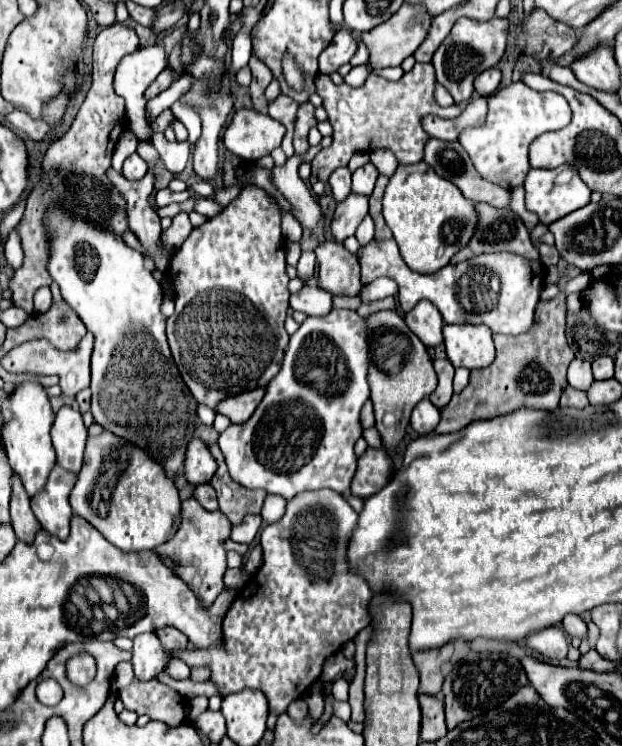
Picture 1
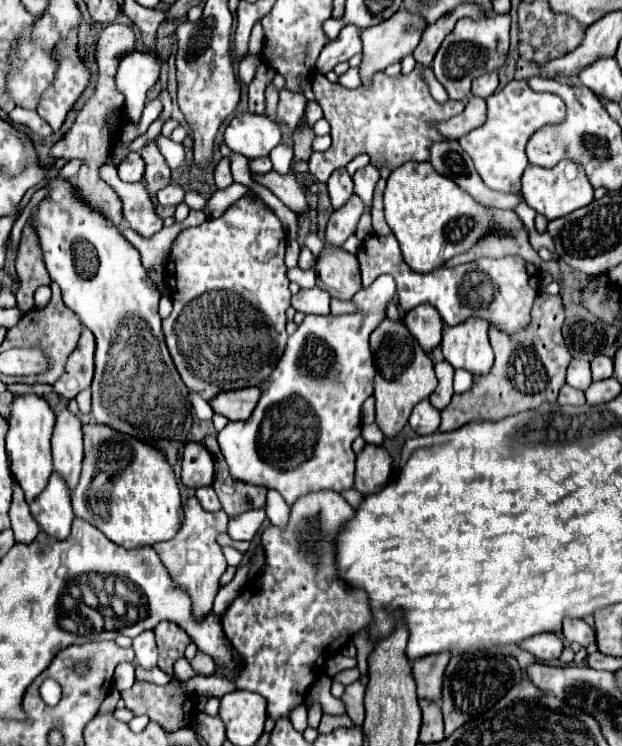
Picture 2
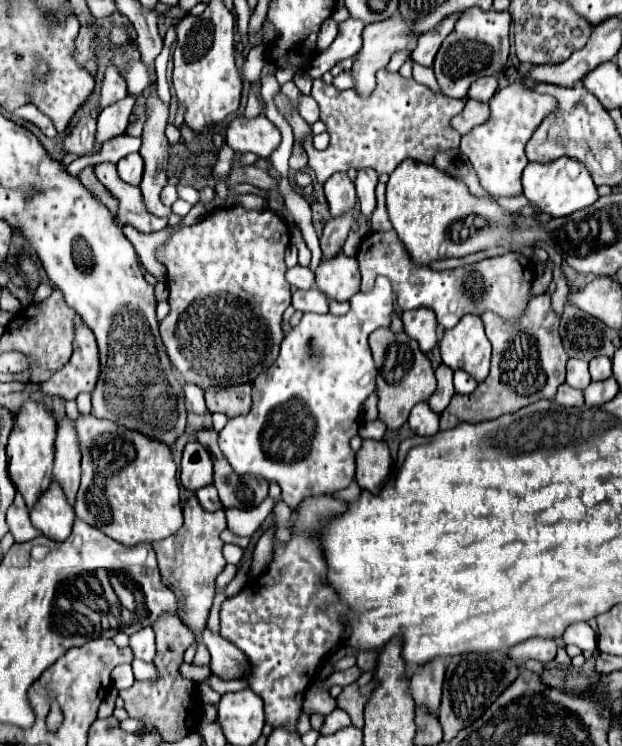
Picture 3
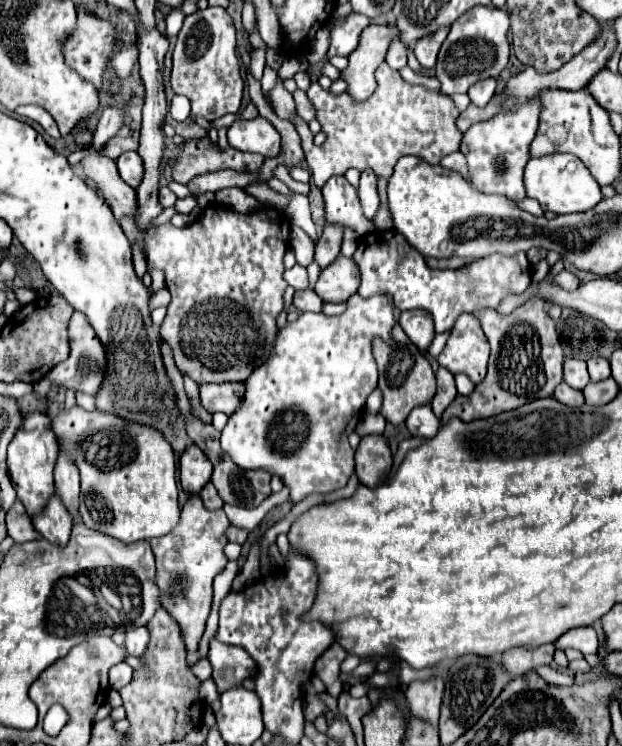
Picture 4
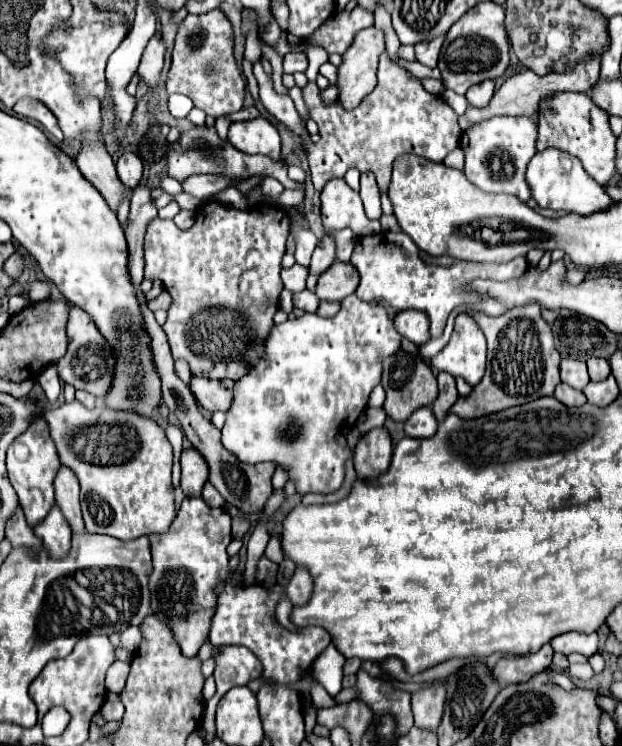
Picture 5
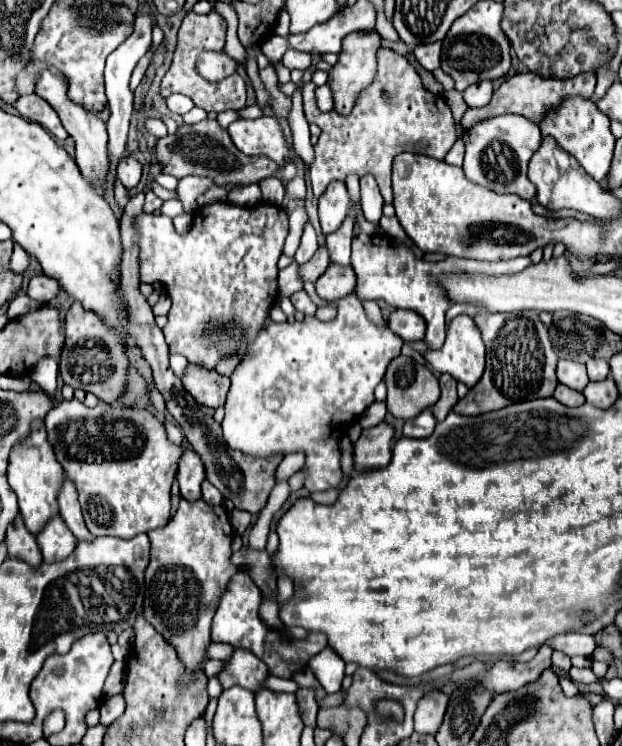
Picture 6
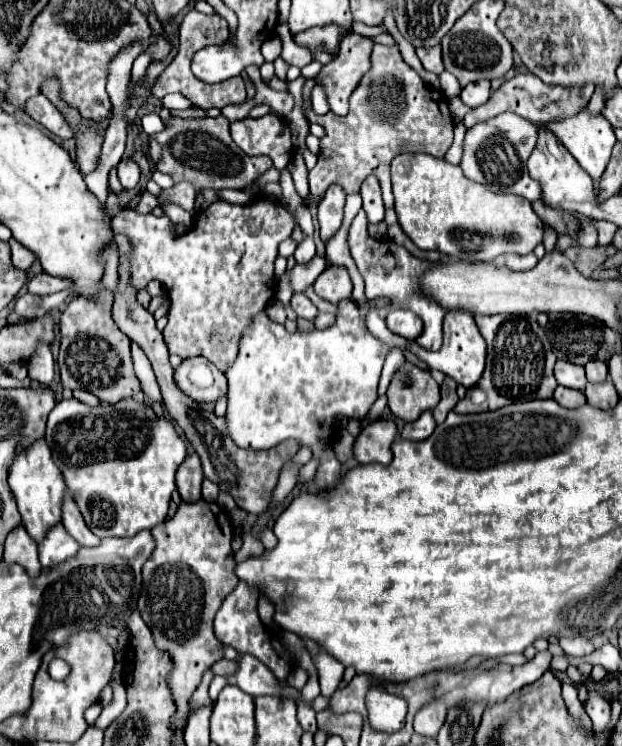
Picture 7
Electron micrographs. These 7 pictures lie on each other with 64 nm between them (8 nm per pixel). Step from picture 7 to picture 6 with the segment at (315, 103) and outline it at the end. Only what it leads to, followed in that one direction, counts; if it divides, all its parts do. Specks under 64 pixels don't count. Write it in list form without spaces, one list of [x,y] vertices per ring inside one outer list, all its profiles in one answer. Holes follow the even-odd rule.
[[[326,84],[316,88],[316,104],[318,104],[318,108],[322,112],[330,112],[332,110],[332,92],[330,92],[330,88]]]

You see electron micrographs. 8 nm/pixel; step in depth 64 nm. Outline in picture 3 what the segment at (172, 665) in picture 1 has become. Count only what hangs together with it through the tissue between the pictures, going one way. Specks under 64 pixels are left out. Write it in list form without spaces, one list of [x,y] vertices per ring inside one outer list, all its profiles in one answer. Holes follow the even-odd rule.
[[[182,664],[180,672],[182,672],[182,676],[186,676],[194,682],[204,682],[212,674],[208,666],[194,666],[194,664]]]

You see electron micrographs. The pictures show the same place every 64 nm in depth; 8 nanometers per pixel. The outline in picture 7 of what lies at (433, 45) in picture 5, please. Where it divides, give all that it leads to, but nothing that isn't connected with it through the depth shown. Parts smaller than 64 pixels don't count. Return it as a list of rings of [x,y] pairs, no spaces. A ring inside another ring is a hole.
[[[432,46],[432,48],[416,48],[416,54],[418,54],[422,66],[424,66],[428,72],[440,74],[440,72],[444,70],[440,46]]]

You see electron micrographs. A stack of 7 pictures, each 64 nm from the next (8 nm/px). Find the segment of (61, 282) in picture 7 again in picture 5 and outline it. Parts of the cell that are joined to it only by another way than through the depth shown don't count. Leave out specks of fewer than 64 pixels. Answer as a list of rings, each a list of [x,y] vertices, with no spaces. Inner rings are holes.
[[[34,280],[32,286],[30,286],[30,300],[32,302],[40,302],[40,300],[48,300],[50,298],[50,292],[52,292],[52,286],[50,282],[42,282],[42,280]]]

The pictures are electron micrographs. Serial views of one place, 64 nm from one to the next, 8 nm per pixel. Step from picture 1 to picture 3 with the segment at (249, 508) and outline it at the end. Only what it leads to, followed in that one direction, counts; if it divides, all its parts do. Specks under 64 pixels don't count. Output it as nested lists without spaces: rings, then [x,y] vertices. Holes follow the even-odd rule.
[[[210,428],[196,430],[196,440],[212,456],[212,462],[214,462],[214,482],[212,484],[216,486],[224,508],[244,508],[244,510],[256,508],[268,496],[268,482],[266,480],[260,480],[260,476],[240,476],[240,474],[232,472],[232,466],[228,464],[228,460],[224,458],[224,454],[218,448],[218,432],[216,430],[210,430]]]

